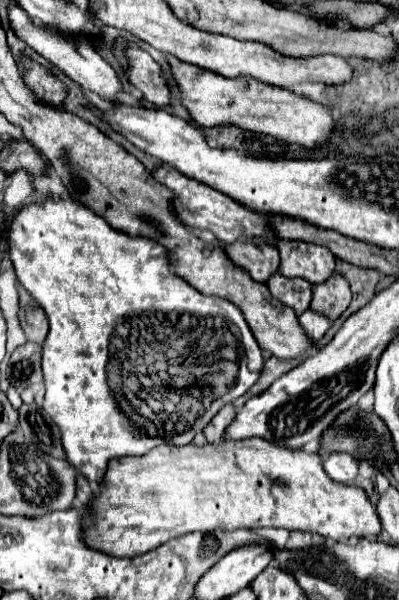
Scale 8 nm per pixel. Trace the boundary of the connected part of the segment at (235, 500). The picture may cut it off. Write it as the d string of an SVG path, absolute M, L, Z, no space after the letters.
M251 437L241 441L221 441L217 445L207 443L203 447L193 443L185 447L159 445L145 455L129 455L109 461L107 479L93 501L93 519L87 521L85 543L89 541L93 549L115 557L135 557L185 533L215 529L231 531L239 527L299 529L319 533L335 541L347 541L353 535L371 539L381 531L379 515L369 503L365 491L353 485L331 483L317 453L285 449L265 439Z

